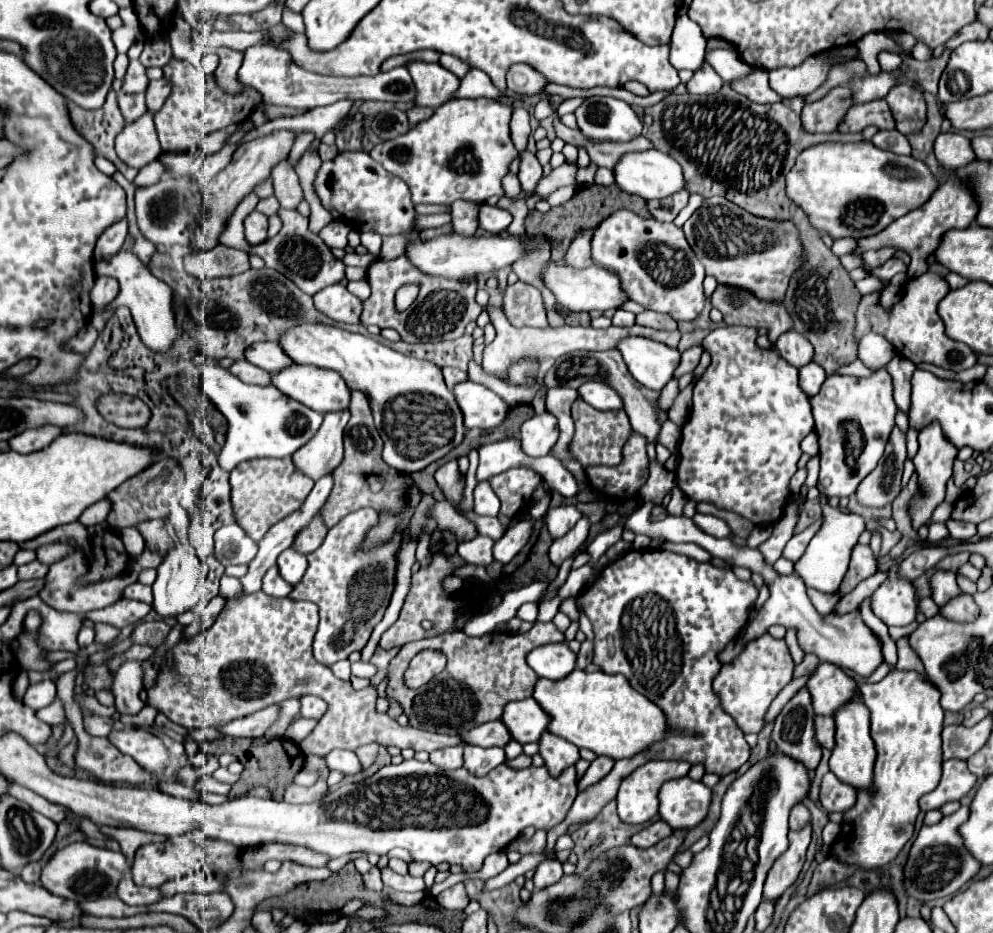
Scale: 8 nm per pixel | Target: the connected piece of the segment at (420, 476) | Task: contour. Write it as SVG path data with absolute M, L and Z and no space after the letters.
M442 460L430 464L428 468L424 468L424 470L420 470L420 472L410 474L410 476L414 478L414 482L418 484L418 488L420 488L424 494L430 494L434 500L442 500L442 492L440 492L440 488L438 488L436 482L434 482L434 472L436 472L436 468L438 468L440 464L442 464Z

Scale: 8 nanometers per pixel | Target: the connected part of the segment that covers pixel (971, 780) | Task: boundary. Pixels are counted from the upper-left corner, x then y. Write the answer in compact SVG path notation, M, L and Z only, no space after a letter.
M946 760L942 766L942 780L940 784L920 798L920 808L924 812L944 806L946 802L954 802L964 798L976 784L976 776L968 772L964 760Z

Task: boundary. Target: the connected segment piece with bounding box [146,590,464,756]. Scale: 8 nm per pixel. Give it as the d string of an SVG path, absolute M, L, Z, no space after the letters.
M262 590L244 596L228 612L220 612L212 628L178 642L164 654L156 684L146 690L148 704L192 732L204 726L222 728L266 706L314 694L328 704L328 712L299 745L305 755L324 756L334 748L354 750L368 742L412 748L416 752L434 752L456 744L464 746L460 736L434 734L412 726L402 728L388 714L378 714L374 710L378 700L376 686L370 684L356 692L350 682L336 678L328 666L316 662L312 656L316 628L318 608L312 602L274 598Z

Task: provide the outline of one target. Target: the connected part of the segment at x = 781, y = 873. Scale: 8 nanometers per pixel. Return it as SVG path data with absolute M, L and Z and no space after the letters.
M810 822L802 830L796 830L796 832L790 830L790 834L788 834L790 846L782 856L776 858L776 864L770 868L766 884L764 884L764 898L774 902L784 894L784 890L788 886L794 884L794 880L798 878L798 874L804 866L810 836L812 836L812 824Z

